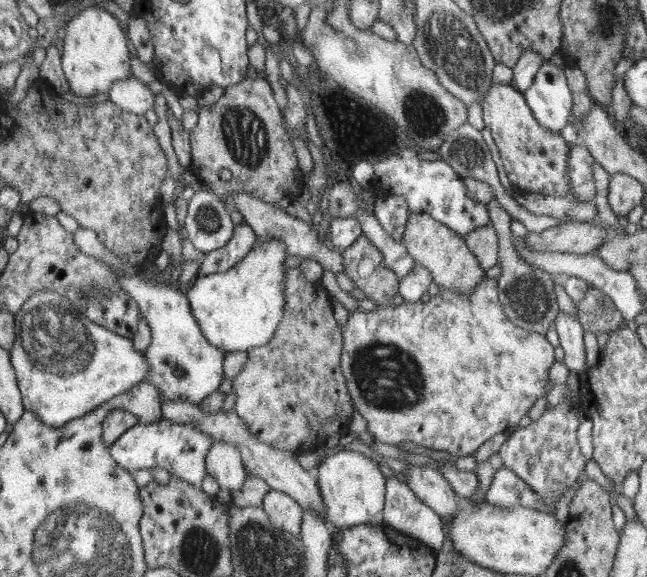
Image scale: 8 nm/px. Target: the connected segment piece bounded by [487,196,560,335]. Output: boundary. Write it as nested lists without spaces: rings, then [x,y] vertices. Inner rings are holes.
[[[497,196],[488,203],[487,212],[490,216],[490,223],[492,223],[491,225],[501,240],[498,267],[500,267],[502,272],[500,272],[500,276],[496,280],[500,288],[500,301],[504,304],[505,313],[524,330],[546,335],[560,311],[556,303],[555,284],[551,275],[548,272],[544,272],[544,270],[540,270],[540,268],[530,266],[529,262],[526,262],[516,254],[514,244],[512,244],[513,233],[510,230],[513,219],[506,212],[506,208],[502,206],[501,202],[498,201]]]

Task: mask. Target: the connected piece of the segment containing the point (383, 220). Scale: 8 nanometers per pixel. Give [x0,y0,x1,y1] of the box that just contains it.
[374,194,409,242]

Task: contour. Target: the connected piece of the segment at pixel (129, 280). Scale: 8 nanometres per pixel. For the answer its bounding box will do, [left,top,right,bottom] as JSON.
[118,275,226,403]

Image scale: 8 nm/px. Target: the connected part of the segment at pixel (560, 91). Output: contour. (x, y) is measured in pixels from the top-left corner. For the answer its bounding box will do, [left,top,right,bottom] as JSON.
[523,60,572,132]

